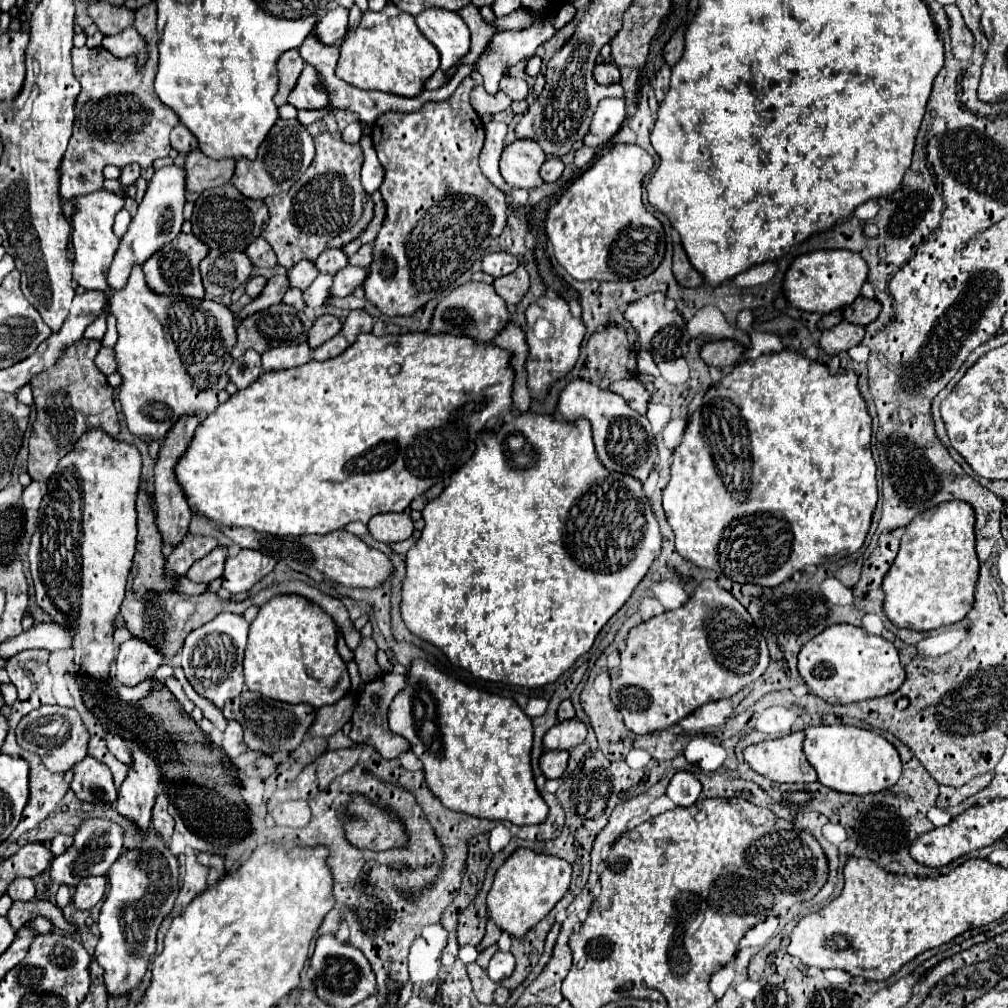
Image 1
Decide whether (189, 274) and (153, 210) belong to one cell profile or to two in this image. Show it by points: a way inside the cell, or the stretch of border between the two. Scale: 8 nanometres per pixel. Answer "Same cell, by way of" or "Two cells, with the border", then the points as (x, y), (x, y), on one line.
Two cells, with the border (141, 266), (147, 261), (147, 258), (150, 258), (152, 255), (154, 255), (156, 251), (159, 251), (168, 241), (173, 241), (181, 232)

